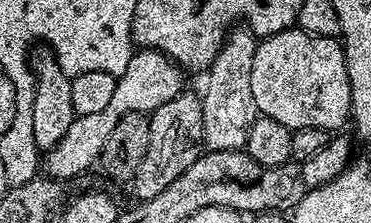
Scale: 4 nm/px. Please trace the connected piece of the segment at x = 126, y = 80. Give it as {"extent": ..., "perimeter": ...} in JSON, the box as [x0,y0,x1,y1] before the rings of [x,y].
{"extent":[44,49,182,180],"perimeter":[[[141,49],[133,54],[127,65],[127,73],[120,75],[117,80],[111,105],[105,106],[103,113],[87,113],[74,118],[71,129],[67,129],[56,146],[44,154],[44,174],[50,180],[73,178],[91,163],[96,164],[100,160],[103,144],[124,115],[130,115],[132,111],[151,113],[159,109],[159,105],[182,94],[181,71],[176,66],[178,64],[161,49]]]}

